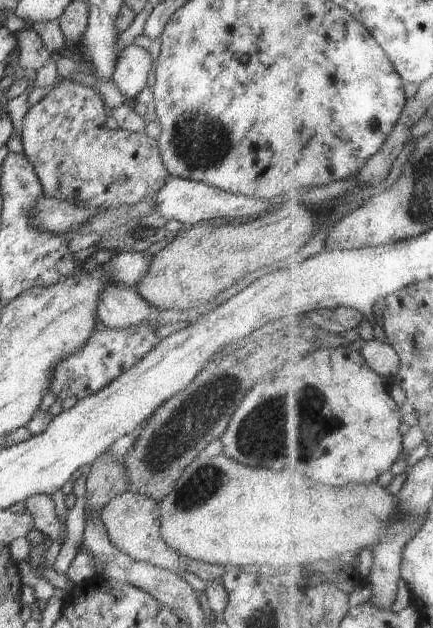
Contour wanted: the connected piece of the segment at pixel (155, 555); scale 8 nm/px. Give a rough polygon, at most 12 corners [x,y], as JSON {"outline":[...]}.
{"outline":[[129,490],[100,512],[111,544],[180,574],[160,535],[160,503]]}

